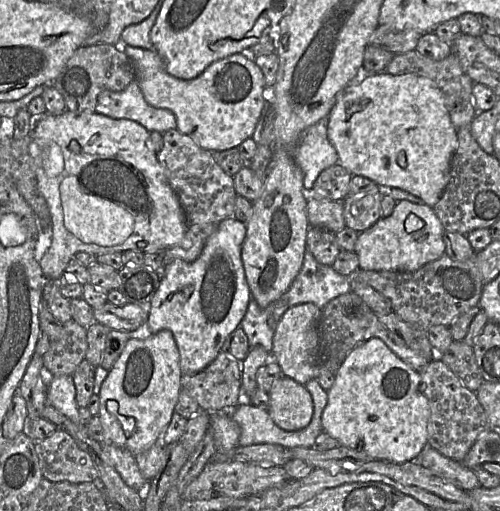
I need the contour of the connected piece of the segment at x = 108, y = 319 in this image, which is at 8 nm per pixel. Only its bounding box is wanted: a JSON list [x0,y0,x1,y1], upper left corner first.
[93,303,148,332]

